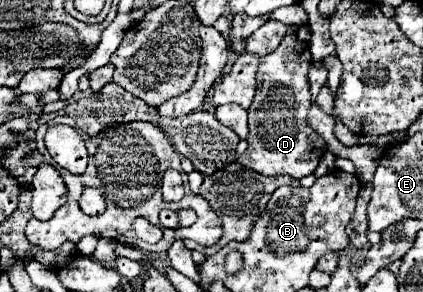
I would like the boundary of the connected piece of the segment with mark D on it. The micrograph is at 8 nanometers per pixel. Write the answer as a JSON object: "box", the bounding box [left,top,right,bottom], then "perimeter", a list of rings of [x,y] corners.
{"box":[237,28,327,180],"perimeter":[[[295,28],[285,34],[283,44],[275,52],[259,60],[257,92],[249,108],[249,148],[237,156],[241,166],[265,176],[287,174],[297,180],[315,172],[321,156],[327,152],[327,144],[307,124],[309,108],[313,104],[307,76],[311,62],[309,44],[297,38]]]}

